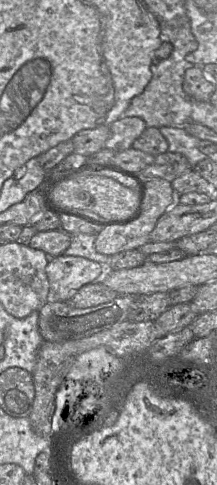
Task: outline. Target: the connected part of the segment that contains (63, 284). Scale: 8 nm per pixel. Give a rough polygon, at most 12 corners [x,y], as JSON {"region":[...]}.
{"region":[[54,256],[46,266],[50,290],[69,300],[102,273],[100,263]]}

